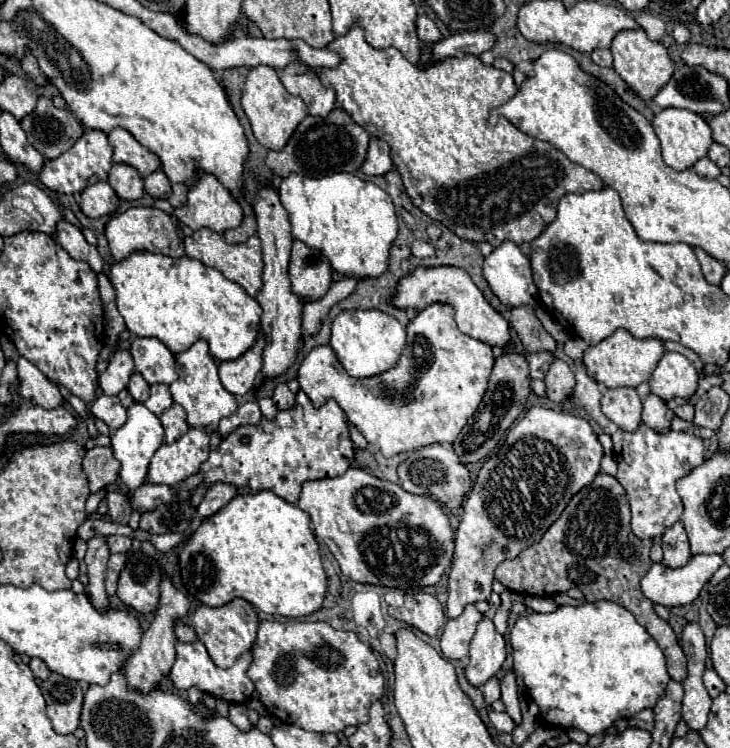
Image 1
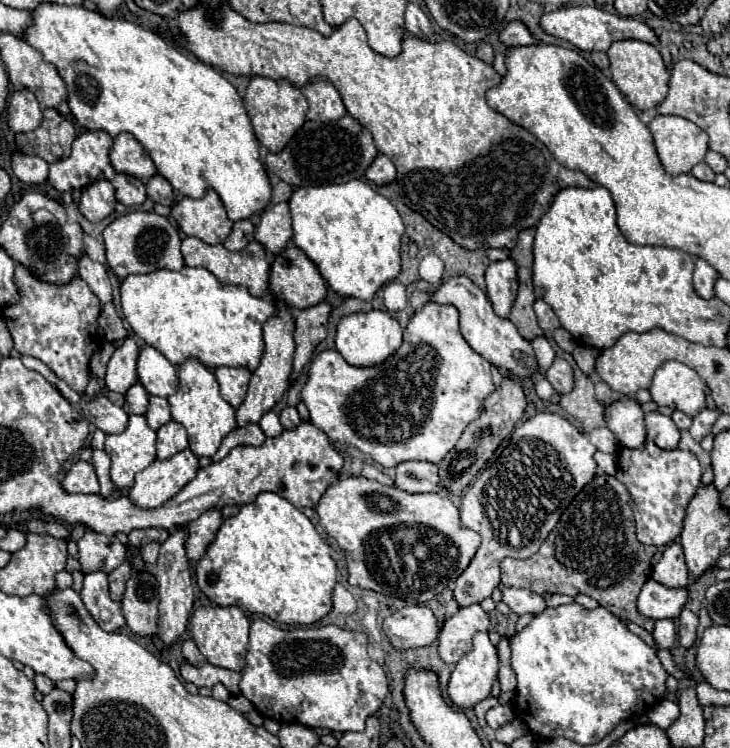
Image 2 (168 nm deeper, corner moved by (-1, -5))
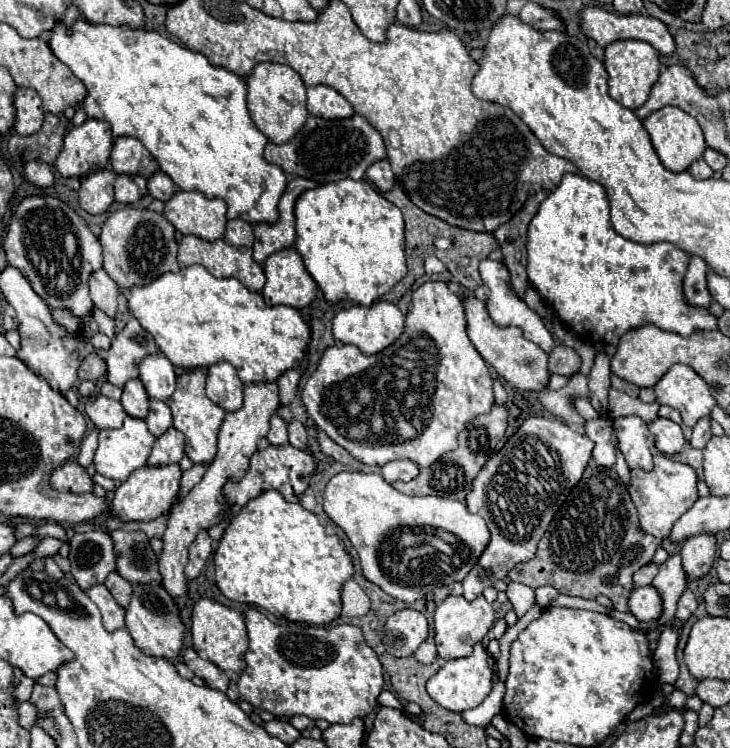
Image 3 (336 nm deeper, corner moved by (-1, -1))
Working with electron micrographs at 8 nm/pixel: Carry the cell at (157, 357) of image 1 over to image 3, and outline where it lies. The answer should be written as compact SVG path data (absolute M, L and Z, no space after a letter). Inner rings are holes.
M150 354L140 362L140 380L150 398L168 400L174 392L176 372L172 362L162 354Z

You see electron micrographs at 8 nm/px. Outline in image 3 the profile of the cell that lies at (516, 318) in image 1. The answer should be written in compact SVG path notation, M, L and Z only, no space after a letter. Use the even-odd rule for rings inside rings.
M538 192L528 198L524 208L504 226L500 226L494 236L500 242L500 250L504 254L504 264L512 278L512 288L518 294L518 298L524 298L524 292L528 288L528 274L526 274L526 240L528 240L528 224L538 212L540 202L548 196L548 192Z

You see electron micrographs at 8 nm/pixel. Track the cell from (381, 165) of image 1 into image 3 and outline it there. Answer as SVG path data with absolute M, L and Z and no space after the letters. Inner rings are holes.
M386 158L374 162L366 170L366 178L375 188L380 188L384 192L392 190L392 186L394 186L394 176L392 176L392 170L390 170L390 162Z

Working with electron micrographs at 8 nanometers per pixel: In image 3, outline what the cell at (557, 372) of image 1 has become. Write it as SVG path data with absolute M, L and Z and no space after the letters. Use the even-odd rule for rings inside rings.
M558 344L550 354L548 354L548 370L550 374L560 374L560 376L572 376L574 372L578 372L580 368L580 358L578 354L564 346L564 344Z

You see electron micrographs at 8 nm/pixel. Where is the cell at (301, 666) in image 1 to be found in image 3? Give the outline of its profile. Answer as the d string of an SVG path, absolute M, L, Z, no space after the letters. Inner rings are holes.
M256 608L244 612L250 646L244 654L246 668L238 678L240 696L254 708L262 708L274 716L308 716L312 720L328 720L330 724L350 724L354 718L370 714L384 686L384 672L376 652L366 644L362 630L352 624L338 626L310 626L290 622L286 626L274 624Z

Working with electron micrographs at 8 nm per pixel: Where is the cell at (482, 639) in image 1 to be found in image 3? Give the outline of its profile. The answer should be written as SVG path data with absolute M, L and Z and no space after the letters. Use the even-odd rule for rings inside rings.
M478 642L474 646L474 652L466 658L456 658L456 660L448 660L426 684L428 694L444 708L452 710L452 712L464 712L470 708L476 708L478 704L482 704L482 700L490 694L492 690L492 668L488 664L488 656L490 652L482 646L482 642Z

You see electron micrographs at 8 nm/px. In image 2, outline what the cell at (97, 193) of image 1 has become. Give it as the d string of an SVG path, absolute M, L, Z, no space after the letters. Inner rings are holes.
M98 180L82 190L80 196L80 212L90 220L90 222L100 222L102 218L110 216L116 206L116 196L114 188L108 180Z

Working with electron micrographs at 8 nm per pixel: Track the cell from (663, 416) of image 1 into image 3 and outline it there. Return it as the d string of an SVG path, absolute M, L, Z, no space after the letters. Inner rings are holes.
M656 418L650 424L650 432L654 434L656 440L656 448L662 454L676 454L684 448L684 434L682 428L674 422L670 422L668 418Z

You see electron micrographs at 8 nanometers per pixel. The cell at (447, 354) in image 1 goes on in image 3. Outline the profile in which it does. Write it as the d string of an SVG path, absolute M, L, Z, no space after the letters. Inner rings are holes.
M426 282L422 284L418 290L412 292L412 304L408 308L408 316L406 316L406 328L404 334L386 350L374 354L374 356L364 356L356 346L348 346L348 344L336 344L324 350L316 372L306 380L306 386L302 390L302 402L308 410L308 416L314 420L314 424L324 430L336 444L340 444L342 448L346 448L354 458L358 458L364 464L370 466L384 466L386 462L392 460L400 460L400 458L410 458L420 466L430 466L434 464L442 454L454 450L458 446L456 438L458 432L478 414L486 414L490 412L492 404L494 404L494 394L492 394L492 376L490 376L490 368L484 362L484 358L478 354L478 350L472 346L472 342L466 336L466 320L464 320L464 306L460 302L460 298L456 294L452 294L448 290L448 286L444 282Z

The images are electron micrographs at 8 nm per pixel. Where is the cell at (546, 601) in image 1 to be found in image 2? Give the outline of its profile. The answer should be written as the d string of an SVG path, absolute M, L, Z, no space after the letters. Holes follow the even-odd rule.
M506 588L502 600L508 604L508 608L516 614L526 612L542 612L546 608L546 602L540 594L526 590L526 588Z

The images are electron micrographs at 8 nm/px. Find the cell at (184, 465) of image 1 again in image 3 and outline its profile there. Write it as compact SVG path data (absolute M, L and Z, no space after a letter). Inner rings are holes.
M166 464L166 466L142 466L130 474L126 482L122 482L114 498L110 502L112 510L120 516L120 520L132 522L132 520L154 520L166 510L170 510L182 480L182 468L180 464Z

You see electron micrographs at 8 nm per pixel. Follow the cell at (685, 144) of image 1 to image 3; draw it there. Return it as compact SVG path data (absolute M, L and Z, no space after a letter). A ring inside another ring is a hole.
M664 106L656 112L652 112L646 120L644 120L644 128L648 130L654 150L658 154L658 158L662 160L662 164L670 170L670 172L684 172L694 160L702 158L704 150L706 150L706 140L702 134L702 128L698 126L698 120L690 114L686 114L680 108L674 106Z

